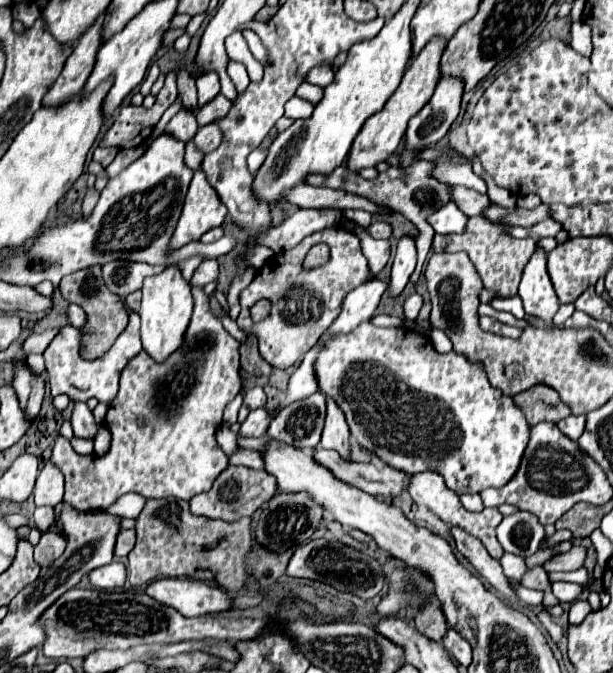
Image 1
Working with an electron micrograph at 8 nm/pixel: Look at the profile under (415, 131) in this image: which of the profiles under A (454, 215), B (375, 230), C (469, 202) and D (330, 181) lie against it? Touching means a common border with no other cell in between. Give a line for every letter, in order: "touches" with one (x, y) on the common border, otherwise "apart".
A: apart
B: apart
C: apart
D: touches (407, 165)

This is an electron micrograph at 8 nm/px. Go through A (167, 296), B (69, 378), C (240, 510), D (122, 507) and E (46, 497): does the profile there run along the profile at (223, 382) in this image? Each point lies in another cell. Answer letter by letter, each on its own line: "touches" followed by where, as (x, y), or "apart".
A: touches (183, 338)
B: touches (120, 377)
C: touches (209, 486)
D: touches (126, 493)
E: touches (61, 473)

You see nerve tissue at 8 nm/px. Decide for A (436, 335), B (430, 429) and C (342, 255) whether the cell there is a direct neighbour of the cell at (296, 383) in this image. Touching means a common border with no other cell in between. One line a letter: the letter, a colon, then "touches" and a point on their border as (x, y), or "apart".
A: apart
B: touches (312, 369)
C: touches (307, 350)

